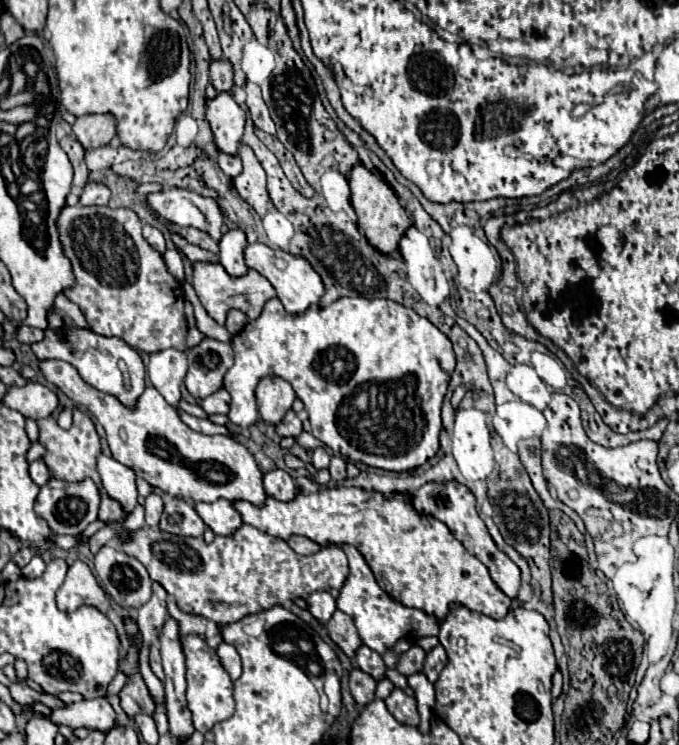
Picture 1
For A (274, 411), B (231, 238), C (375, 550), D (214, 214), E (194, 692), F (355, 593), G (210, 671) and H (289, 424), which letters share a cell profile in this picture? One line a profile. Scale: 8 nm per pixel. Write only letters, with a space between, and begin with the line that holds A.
A
B
C
D
E G
F
H

